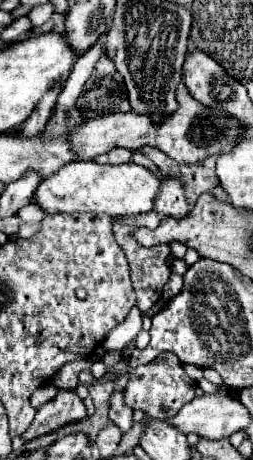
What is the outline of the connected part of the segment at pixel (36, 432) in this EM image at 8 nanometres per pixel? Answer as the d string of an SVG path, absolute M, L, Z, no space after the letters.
M59 389L55 399L47 401L45 405L41 405L37 409L37 415L35 415L33 423L29 425L29 429L23 433L23 439L29 441L33 437L45 435L65 423L79 421L85 415L87 415L85 405L77 393L73 389Z

